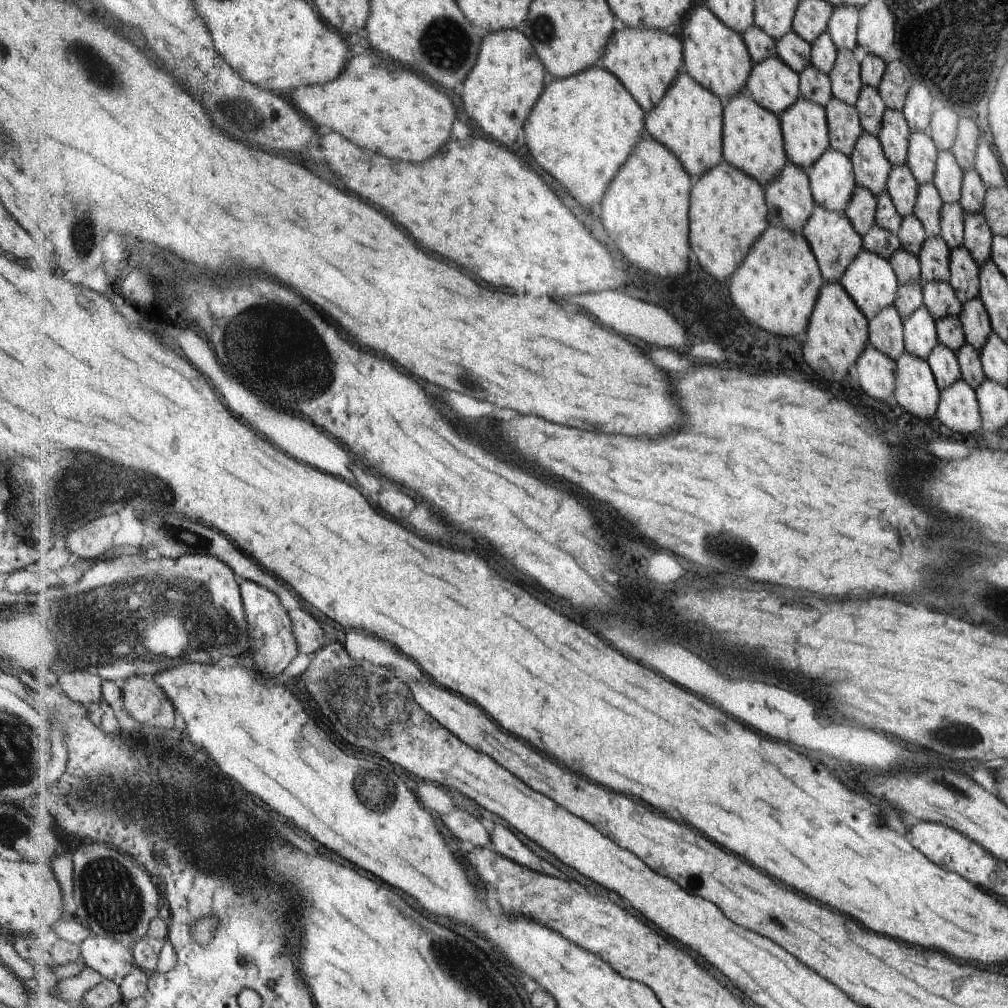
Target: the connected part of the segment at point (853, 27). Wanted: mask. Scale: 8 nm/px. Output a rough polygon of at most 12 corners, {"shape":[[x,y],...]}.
{"shape":[[835,7],[828,31],[836,47],[859,45],[860,9]]}

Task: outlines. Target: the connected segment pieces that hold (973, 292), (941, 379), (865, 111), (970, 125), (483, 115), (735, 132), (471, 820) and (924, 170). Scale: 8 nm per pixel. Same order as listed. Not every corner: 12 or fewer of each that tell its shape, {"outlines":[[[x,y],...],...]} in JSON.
{"outlines":[[[951,250],[948,285],[961,304],[979,296],[979,265]],[[937,344],[926,363],[936,387],[961,379],[955,353]],[[864,85],[856,107],[865,132],[878,137],[886,109]],[[958,117],[949,151],[962,171],[974,168],[981,134],[971,119]],[[522,29],[483,35],[468,116],[510,148],[549,72]],[[725,101],[724,158],[767,188],[789,162],[780,115]],[[455,807],[442,819],[475,847],[493,848],[491,833],[471,812]],[[912,133],[906,164],[919,186],[931,183],[938,150]]]}

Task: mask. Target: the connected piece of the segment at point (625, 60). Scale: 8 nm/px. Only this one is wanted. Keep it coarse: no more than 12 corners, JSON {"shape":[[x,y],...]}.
{"shape":[[663,29],[615,31],[601,60],[651,112],[684,70]]}

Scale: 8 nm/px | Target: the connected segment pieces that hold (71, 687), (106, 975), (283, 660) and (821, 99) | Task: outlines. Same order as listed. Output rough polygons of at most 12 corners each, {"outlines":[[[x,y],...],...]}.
{"outlines":[[[60,674],[61,690],[87,707],[103,699],[101,677]],[[92,933],[81,966],[121,984],[136,967],[133,948]],[[239,581],[255,668],[279,676],[297,658],[292,618],[277,594]],[[813,64],[800,73],[801,96],[826,108],[830,76]]]}

